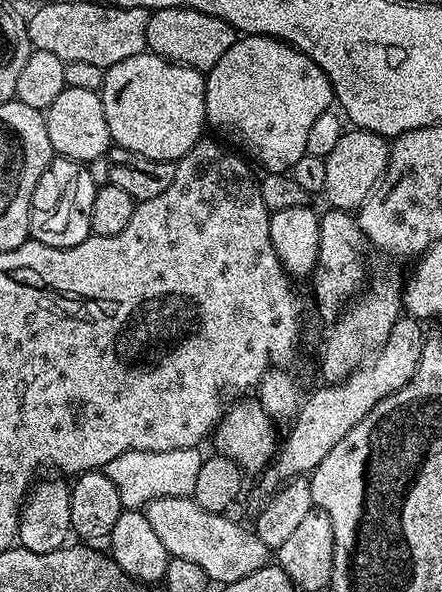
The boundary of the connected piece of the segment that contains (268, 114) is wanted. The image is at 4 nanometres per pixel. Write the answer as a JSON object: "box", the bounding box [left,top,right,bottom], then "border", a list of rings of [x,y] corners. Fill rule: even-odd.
{"box":[205,35,335,172],"border":[[[242,35],[235,38],[232,49],[205,72],[206,122],[212,128],[238,139],[243,152],[250,151],[249,158],[259,163],[263,172],[293,172],[296,161],[307,155],[308,133],[320,113],[331,110],[335,102],[334,90],[320,65],[290,44],[270,35]]]}

